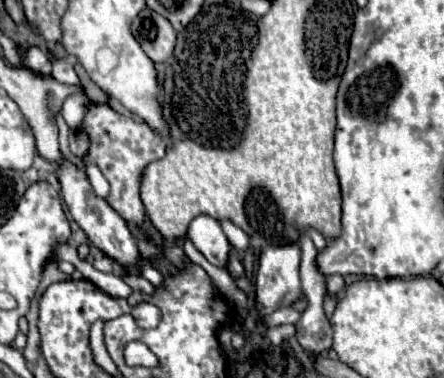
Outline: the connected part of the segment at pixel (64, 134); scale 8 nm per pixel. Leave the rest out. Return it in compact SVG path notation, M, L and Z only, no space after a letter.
M61 114L57 116L57 127L59 129L59 144L63 155L76 166L79 166L85 172L85 165L81 158L72 154L69 149L69 126L65 124L65 120L61 118Z

